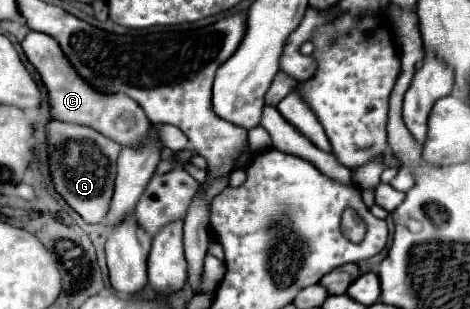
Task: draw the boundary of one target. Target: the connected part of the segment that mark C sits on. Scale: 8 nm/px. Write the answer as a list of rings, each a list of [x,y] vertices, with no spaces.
[[[28,32],[26,38],[22,40],[22,50],[28,58],[28,62],[38,70],[42,84],[48,92],[48,104],[50,104],[50,116],[52,120],[60,122],[74,122],[82,126],[90,126],[98,130],[100,134],[116,140],[122,148],[140,144],[144,136],[148,136],[148,124],[150,120],[146,118],[144,110],[128,96],[124,94],[100,94],[96,92],[90,84],[86,84],[68,58],[62,54],[58,42],[42,32]]]

